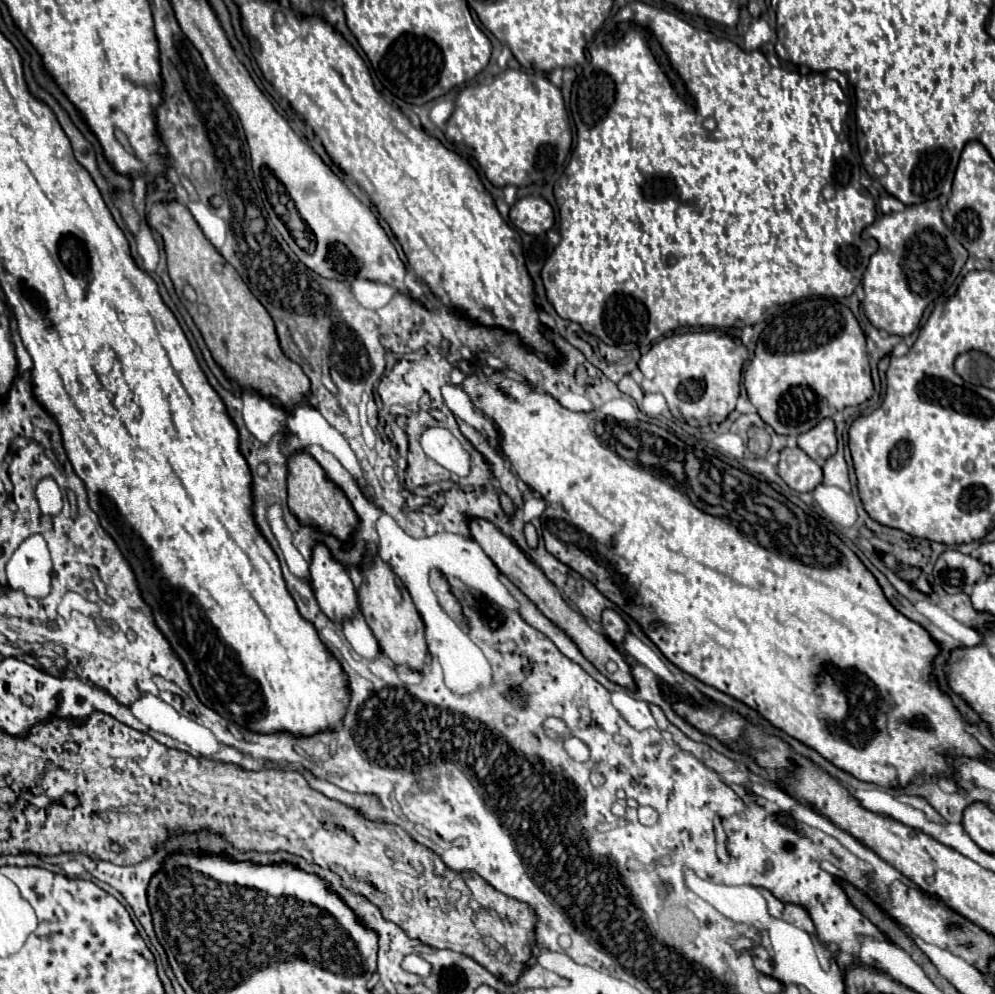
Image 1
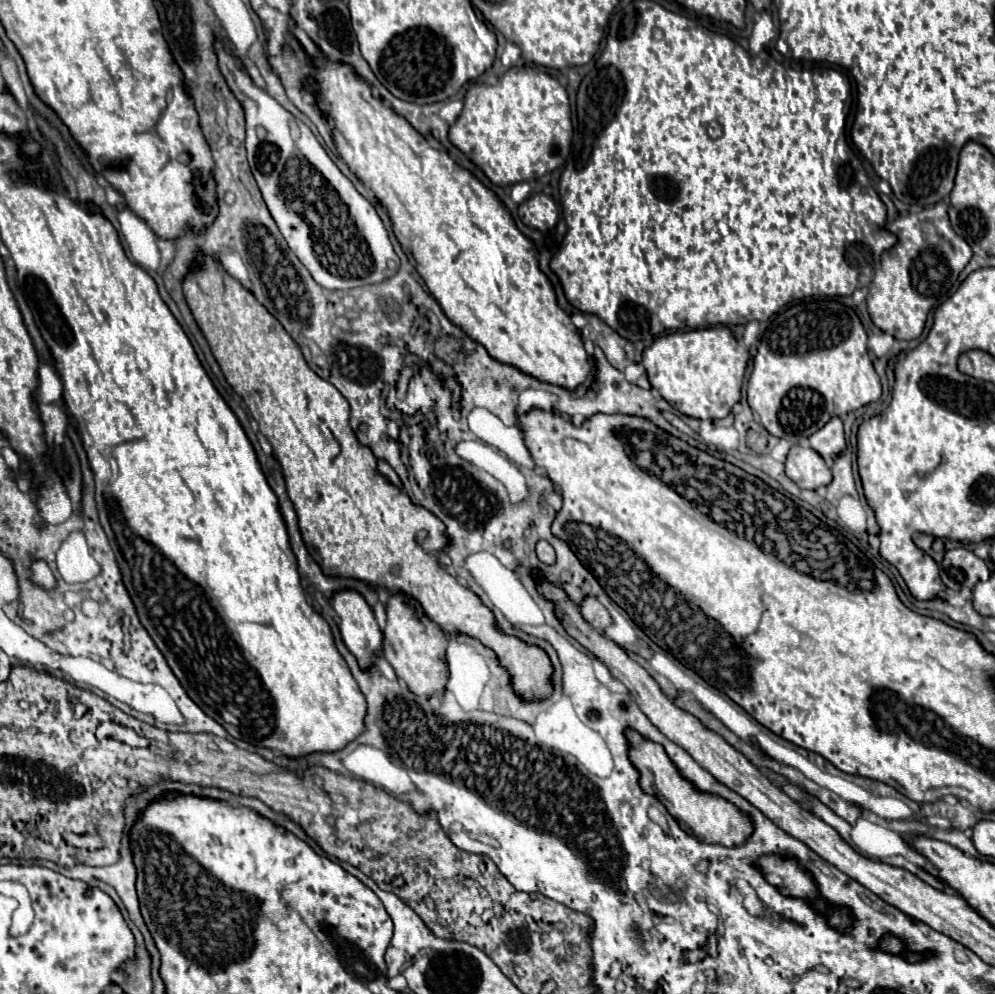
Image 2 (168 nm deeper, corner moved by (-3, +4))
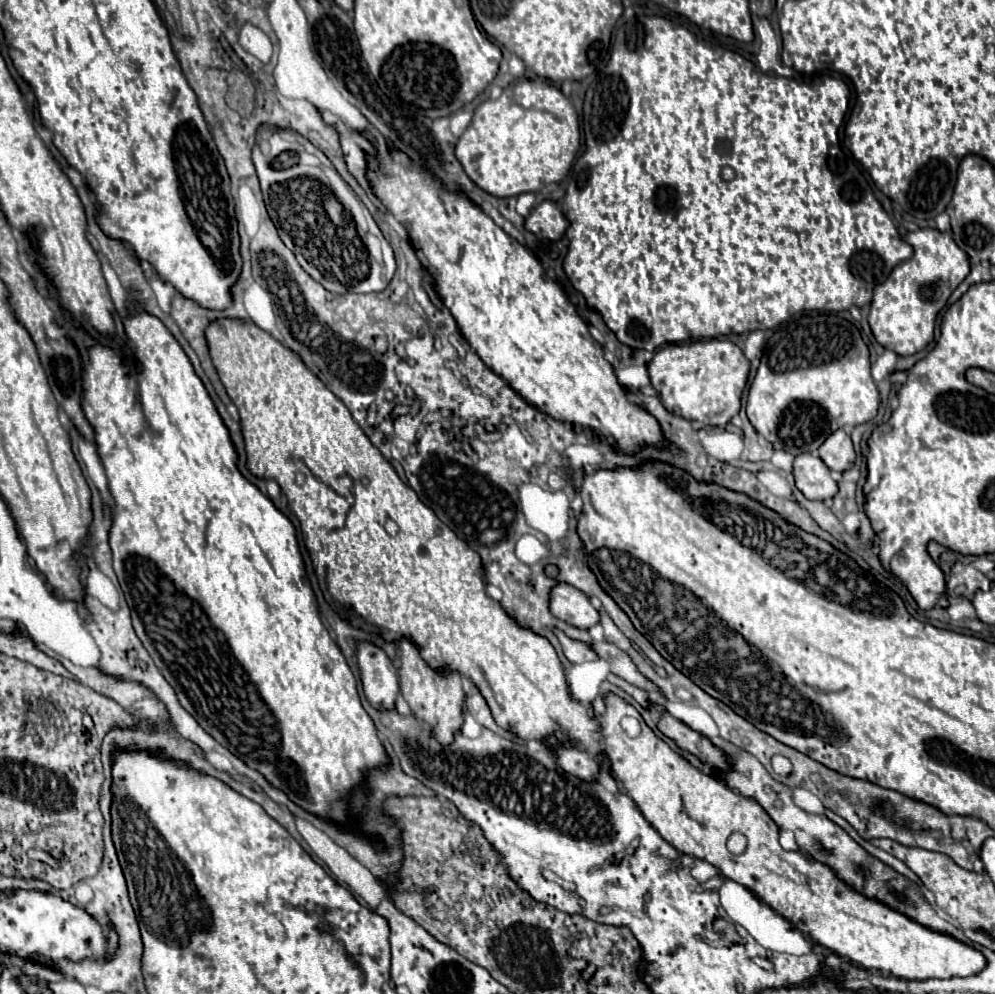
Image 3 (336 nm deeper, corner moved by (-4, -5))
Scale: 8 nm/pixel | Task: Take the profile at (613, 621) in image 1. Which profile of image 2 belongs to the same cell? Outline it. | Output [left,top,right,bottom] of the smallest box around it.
[578,596,612,632]

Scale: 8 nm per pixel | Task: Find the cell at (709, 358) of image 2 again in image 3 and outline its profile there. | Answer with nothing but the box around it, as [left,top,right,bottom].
[647,339,749,425]

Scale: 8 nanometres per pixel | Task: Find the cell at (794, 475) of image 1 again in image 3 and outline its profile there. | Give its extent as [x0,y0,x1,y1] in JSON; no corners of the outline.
[793,453,837,501]

